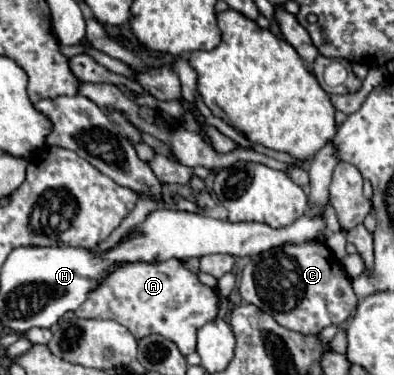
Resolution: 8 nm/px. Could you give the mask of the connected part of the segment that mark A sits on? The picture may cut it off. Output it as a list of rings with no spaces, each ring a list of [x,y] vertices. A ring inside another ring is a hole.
[[[179,259],[163,263],[119,263],[103,281],[89,291],[87,301],[75,311],[85,319],[113,319],[125,325],[135,339],[151,333],[159,333],[171,339],[183,355],[195,351],[197,329],[217,317],[215,289],[203,285],[193,271],[189,271]]]

